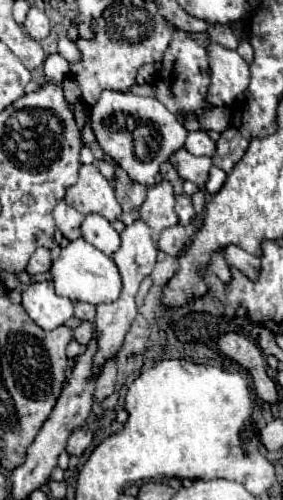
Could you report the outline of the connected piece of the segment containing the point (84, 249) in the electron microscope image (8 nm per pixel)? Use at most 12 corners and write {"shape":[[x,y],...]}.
{"shape":[[69,242],[51,266],[55,294],[115,302],[121,276],[111,256]]}

